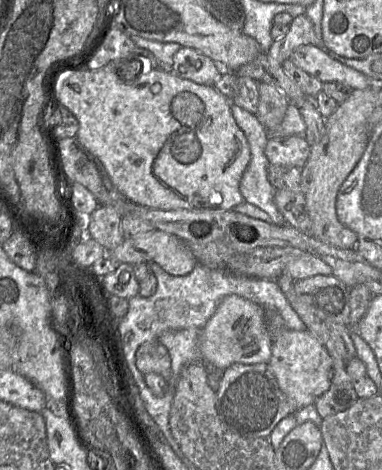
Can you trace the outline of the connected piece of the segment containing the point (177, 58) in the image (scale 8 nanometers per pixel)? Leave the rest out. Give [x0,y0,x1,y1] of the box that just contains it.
[170,46,225,85]

